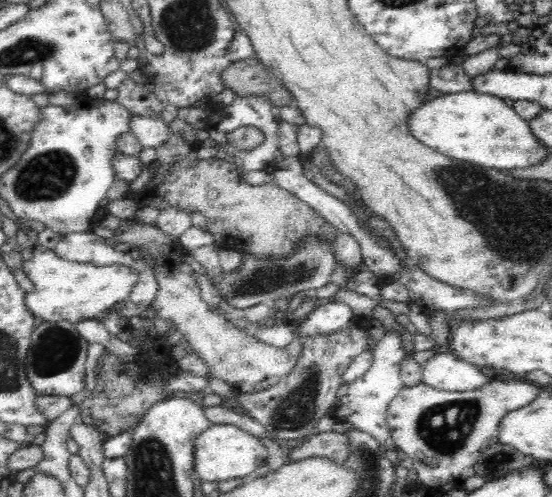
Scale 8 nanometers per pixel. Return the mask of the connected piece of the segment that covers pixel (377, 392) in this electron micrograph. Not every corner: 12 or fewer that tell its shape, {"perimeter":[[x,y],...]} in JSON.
{"perimeter":[[401,334],[376,341],[369,370],[341,383],[329,414],[397,450],[387,409],[399,391]]}

